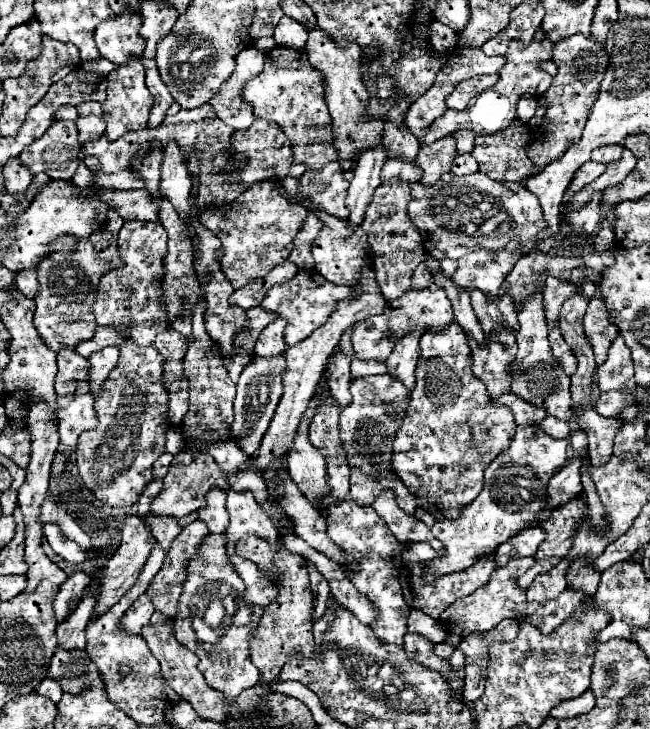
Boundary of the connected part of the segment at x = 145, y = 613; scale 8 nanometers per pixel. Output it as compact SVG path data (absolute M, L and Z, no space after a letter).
M142 594L138 598L138 602L126 612L126 618L124 618L124 626L126 630L130 630L132 634L140 634L142 626L146 626L150 622L150 616L154 612L154 604L152 604L152 598L148 594Z

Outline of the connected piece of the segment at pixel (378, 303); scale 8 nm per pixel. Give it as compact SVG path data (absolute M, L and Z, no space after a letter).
M354 290L354 296L356 296L354 300L342 302L342 306L338 306L338 310L326 322L326 326L314 330L314 334L310 334L306 340L302 340L302 342L298 342L298 344L294 344L294 346L290 346L286 350L286 370L282 374L284 394L280 398L280 404L278 404L278 410L274 414L274 418L270 422L270 430L264 434L262 444L260 444L260 454L256 458L256 468L260 472L264 468L268 468L268 466L274 466L274 458L280 458L280 462L284 466L284 456L286 456L286 450L290 450L290 446L292 446L298 422L300 422L304 410L308 408L310 400L314 398L316 388L318 388L318 384L320 384L320 380L324 376L328 356L338 346L342 334L350 326L354 326L356 322L360 322L364 318L370 318L374 314L382 314L382 310L386 306L386 300L382 298L380 290L366 290L366 294L358 294L358 290Z

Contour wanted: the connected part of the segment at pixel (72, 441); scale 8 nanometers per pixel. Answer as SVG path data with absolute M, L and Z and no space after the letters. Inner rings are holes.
M92 394L58 396L56 402L58 402L60 442L66 446L76 446L78 436L84 430L90 430L98 424L94 412L94 396Z

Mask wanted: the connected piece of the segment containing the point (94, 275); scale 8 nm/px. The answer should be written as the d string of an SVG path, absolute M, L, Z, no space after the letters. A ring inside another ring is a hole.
M96 230L90 238L84 238L72 250L54 252L38 264L40 292L36 294L34 326L50 350L74 350L80 342L90 340L96 330L96 318L92 314L92 302L102 272L122 266L116 252L116 238L106 230ZM70 318L70 320L68 320Z

